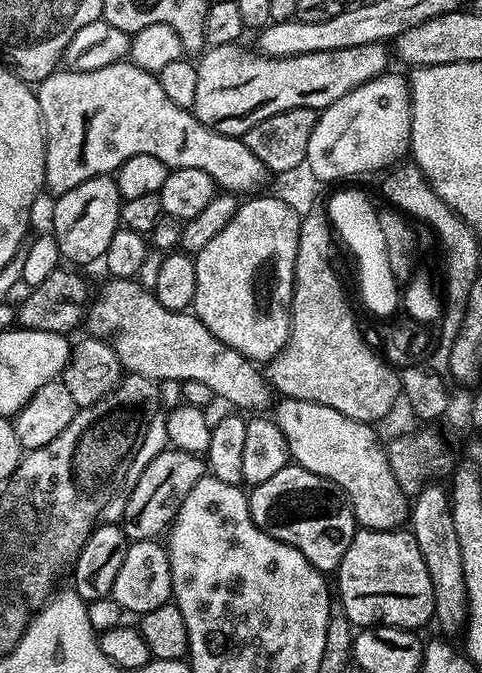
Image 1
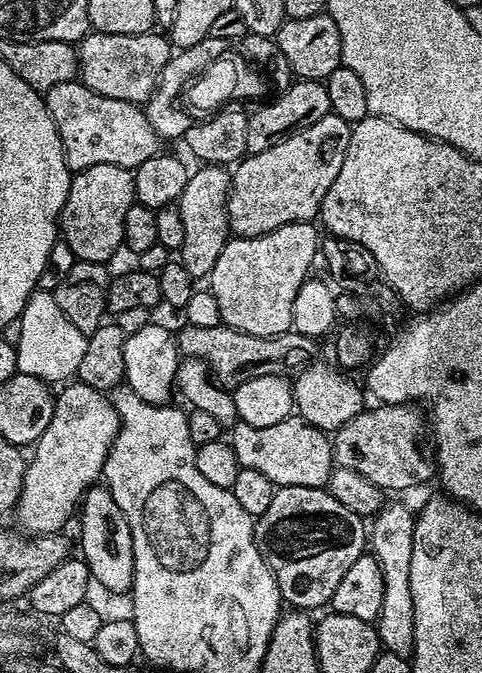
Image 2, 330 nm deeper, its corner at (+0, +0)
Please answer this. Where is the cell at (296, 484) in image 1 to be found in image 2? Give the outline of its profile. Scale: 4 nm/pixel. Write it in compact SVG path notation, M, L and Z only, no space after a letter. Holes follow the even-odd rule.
M310 486L277 487L273 500L266 514L255 517L254 538L266 566L274 574L278 582L280 599L285 605L296 610L313 610L331 605L334 590L338 590L338 582L354 562L366 552L366 524L354 510L338 502L331 496L327 487L311 488Z

